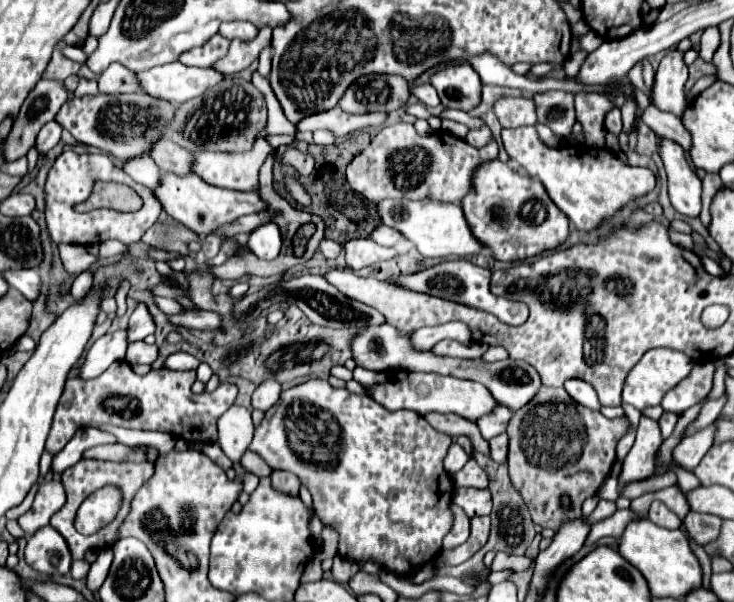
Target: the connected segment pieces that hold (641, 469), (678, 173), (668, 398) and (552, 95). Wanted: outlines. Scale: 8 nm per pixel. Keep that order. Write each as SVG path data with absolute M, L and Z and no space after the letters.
M641 416L637 440L635 440L633 448L629 450L627 458L623 460L623 470L619 474L619 492L629 482L647 480L647 478L651 478L655 474L653 454L661 446L661 442L663 442L663 438L661 438L659 424L655 420L651 420L651 418Z
M663 138L659 146L659 154L663 158L667 180L669 180L669 198L673 208L689 218L699 216L701 210L701 180L695 170L689 166L685 158L685 150Z
M713 362L695 364L691 374L687 378L683 378L677 386L673 386L663 396L661 408L665 412L679 414L681 410L687 410L689 406L693 406L699 400L703 400L709 394L709 390L713 388L713 372L715 372Z
M551 90L545 94L533 96L533 100L537 104L539 124L549 126L559 138L565 138L575 124L573 94Z

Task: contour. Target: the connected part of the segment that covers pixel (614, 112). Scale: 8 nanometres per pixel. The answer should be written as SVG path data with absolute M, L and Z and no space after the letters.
M611 108L611 110L607 112L605 128L607 128L611 134L621 134L621 110L619 110L619 108Z

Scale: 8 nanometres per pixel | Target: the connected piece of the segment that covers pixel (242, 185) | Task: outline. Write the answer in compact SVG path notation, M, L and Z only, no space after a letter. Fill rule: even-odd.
M263 138L255 142L251 152L231 154L231 152L193 152L193 172L201 176L207 184L241 190L241 192L257 192L257 174L265 158L273 152L271 146Z

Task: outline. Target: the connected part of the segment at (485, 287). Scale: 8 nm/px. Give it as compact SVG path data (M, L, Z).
M445 260L445 262L439 262L431 268L427 268L427 270L391 278L391 282L395 282L395 286L403 286L405 290L415 290L415 292L423 292L423 294L431 294L437 298L445 298L445 300L453 300L459 304L481 308L485 312L495 314L505 324L523 324L529 316L527 304L511 302L509 298L503 296L493 296L489 290L489 280L491 280L491 272L471 264L469 260Z

